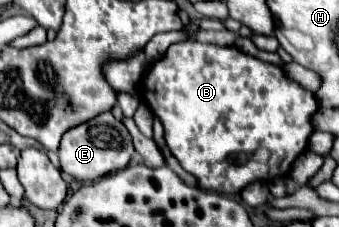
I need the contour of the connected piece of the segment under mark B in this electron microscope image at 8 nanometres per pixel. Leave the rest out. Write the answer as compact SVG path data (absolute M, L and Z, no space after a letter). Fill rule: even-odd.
M192 40L172 44L158 62L150 64L148 72L142 76L140 94L150 112L160 118L170 152L180 166L196 178L198 188L226 196L240 194L252 182L272 182L278 176L286 176L292 162L306 150L314 132L312 118L318 112L316 96L298 82L286 78L280 66L262 62L236 46ZM258 150L266 150L268 160L256 160Z

